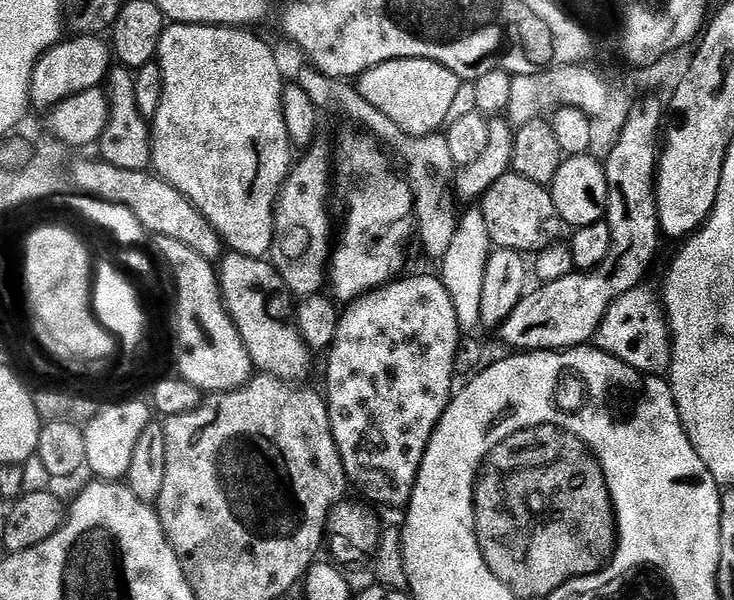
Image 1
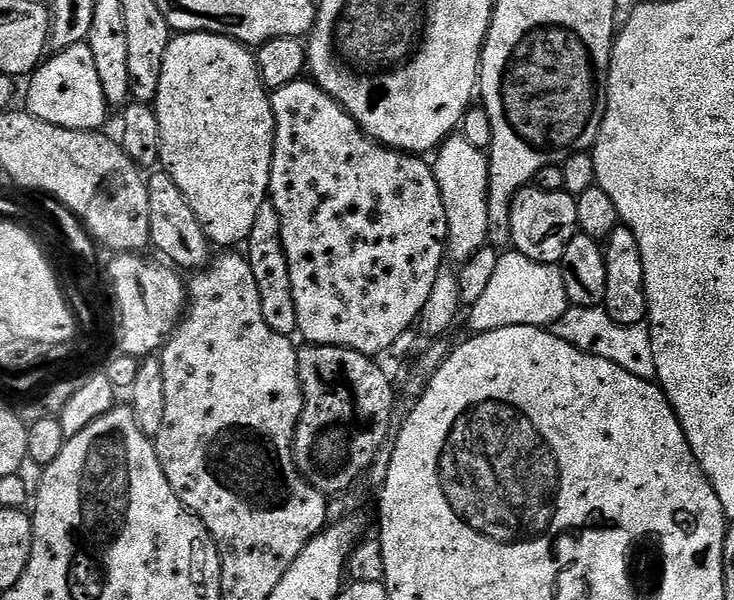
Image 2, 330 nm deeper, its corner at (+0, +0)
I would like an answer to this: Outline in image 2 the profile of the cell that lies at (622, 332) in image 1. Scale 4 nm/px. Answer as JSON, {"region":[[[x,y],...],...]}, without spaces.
{"region":[[[569,306],[566,314],[562,314],[562,318],[555,320],[550,326],[550,330],[558,338],[562,338],[562,342],[570,342],[570,346],[574,346],[586,354],[606,358],[606,362],[614,362],[614,366],[622,366],[622,370],[630,370],[630,374],[643,380],[656,380],[654,346],[644,324],[619,325],[600,306],[595,308]]]}

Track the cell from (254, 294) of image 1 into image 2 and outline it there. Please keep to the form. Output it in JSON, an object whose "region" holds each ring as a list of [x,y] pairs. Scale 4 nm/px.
{"region":[[[156,170],[147,177],[148,197],[150,198],[150,244],[161,252],[165,261],[171,262],[177,269],[192,268],[200,270],[209,263],[208,248],[210,241],[194,218],[194,210],[186,202],[182,190],[174,186],[174,178],[163,170]]]}

